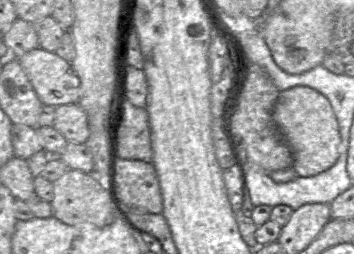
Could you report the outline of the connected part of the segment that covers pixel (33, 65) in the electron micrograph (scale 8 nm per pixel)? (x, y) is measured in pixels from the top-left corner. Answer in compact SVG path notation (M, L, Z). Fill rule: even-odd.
M40 47L25 53L18 61L43 105L78 104L80 80L71 63Z

